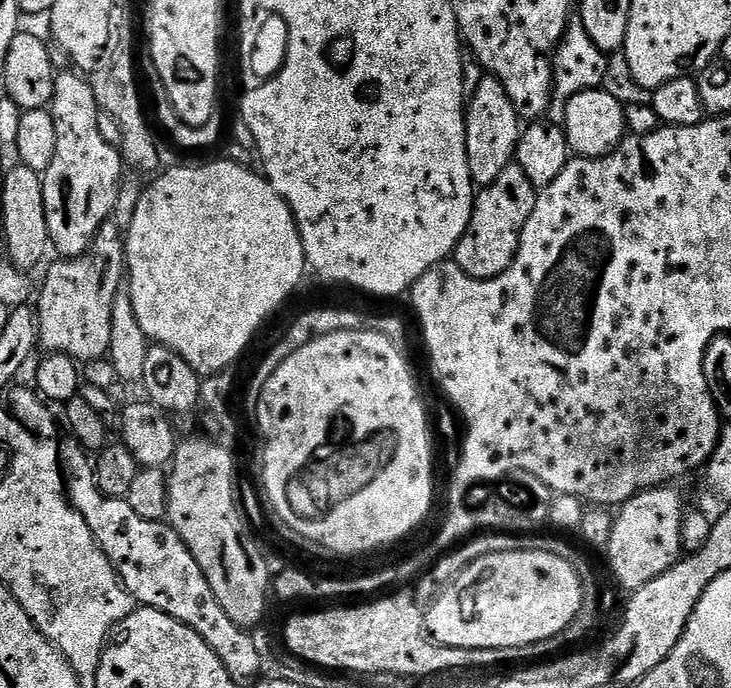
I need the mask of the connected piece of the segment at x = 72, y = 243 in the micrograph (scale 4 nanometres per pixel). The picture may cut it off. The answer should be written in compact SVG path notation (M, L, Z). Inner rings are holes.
M64 70L57 75L50 111L56 119L58 146L54 162L42 176L48 239L61 257L73 258L83 256L92 247L100 227L115 213L126 165L120 149L102 138L98 126L100 103L96 101L91 83L79 71Z

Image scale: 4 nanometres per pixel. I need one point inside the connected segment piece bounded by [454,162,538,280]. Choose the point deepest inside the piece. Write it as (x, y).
(500, 211)

